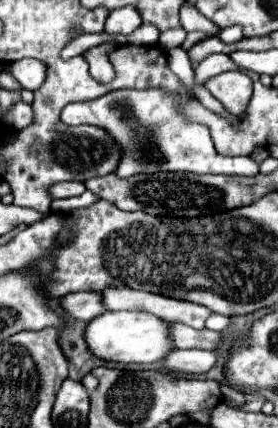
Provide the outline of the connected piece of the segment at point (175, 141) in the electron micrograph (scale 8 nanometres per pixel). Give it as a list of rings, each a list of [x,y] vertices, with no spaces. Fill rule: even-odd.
[[[150,89],[150,91],[112,91],[106,93],[94,101],[84,103],[70,103],[62,111],[62,121],[66,125],[96,125],[108,131],[114,141],[122,147],[124,157],[116,169],[116,175],[120,177],[132,177],[138,173],[158,173],[158,171],[190,171],[190,173],[224,173],[224,175],[248,175],[254,177],[260,167],[250,157],[222,157],[216,155],[216,149],[210,139],[210,131],[206,131],[202,125],[194,125],[184,121],[180,115],[178,101],[162,91]]]

